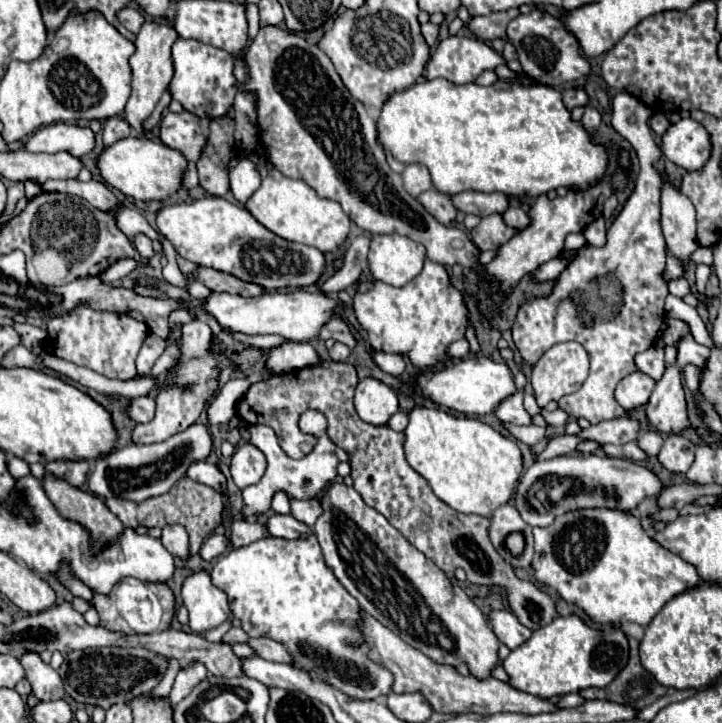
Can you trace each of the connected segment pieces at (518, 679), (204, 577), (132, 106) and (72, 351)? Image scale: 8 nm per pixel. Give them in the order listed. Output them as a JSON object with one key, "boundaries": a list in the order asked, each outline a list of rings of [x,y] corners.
{"boundaries":[[[[570,614],[566,618],[558,616],[548,626],[532,632],[526,646],[512,650],[502,666],[510,676],[510,686],[538,698],[552,698],[584,688],[608,686],[628,664],[628,652],[628,636],[620,626],[594,630],[580,616]]],[[[208,572],[190,574],[182,586],[182,600],[190,612],[190,630],[208,632],[220,626],[230,616],[230,606],[226,594],[210,582]]],[[[144,22],[142,30],[136,36],[136,52],[130,58],[130,66],[132,66],[132,94],[126,102],[126,110],[124,116],[130,124],[130,128],[134,130],[136,136],[144,136],[144,120],[152,116],[162,92],[168,88],[170,80],[172,80],[172,54],[170,48],[174,44],[174,40],[178,38],[176,30],[172,26],[164,26],[164,24],[156,24],[156,22]]],[[[80,304],[72,312],[50,318],[46,330],[48,330],[48,350],[54,356],[74,362],[78,366],[86,366],[106,378],[116,380],[132,380],[136,376],[134,360],[146,336],[150,334],[144,322],[134,320],[128,314],[94,310],[88,304]]]]}

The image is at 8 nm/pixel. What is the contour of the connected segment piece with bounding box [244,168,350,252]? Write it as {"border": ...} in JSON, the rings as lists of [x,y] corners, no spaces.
{"border":[[[276,168],[268,170],[262,186],[250,196],[244,206],[264,228],[274,232],[276,236],[290,242],[314,246],[322,252],[338,250],[350,232],[350,218],[342,212],[338,202],[320,198],[308,184],[304,184],[302,180],[286,178]]]}

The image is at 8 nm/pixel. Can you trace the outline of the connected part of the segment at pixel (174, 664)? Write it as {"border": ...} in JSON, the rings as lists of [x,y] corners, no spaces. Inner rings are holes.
{"border":[[[170,660],[170,666],[168,666],[170,670],[166,670],[166,674],[164,674],[164,678],[162,678],[162,682],[152,690],[152,694],[150,694],[150,698],[166,698],[168,694],[170,694],[170,690],[172,690],[172,684],[174,684],[174,678],[176,678],[176,674],[178,674],[178,670],[180,670],[180,664],[178,664],[178,660]]]}

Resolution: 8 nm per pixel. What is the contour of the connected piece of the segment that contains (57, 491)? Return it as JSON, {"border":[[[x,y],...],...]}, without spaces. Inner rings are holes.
{"border":[[[46,474],[42,478],[42,486],[62,516],[74,518],[90,530],[96,548],[106,542],[112,542],[122,532],[124,526],[120,518],[110,512],[110,508],[100,496],[80,490],[68,484],[66,480],[56,478],[54,474]]]}

